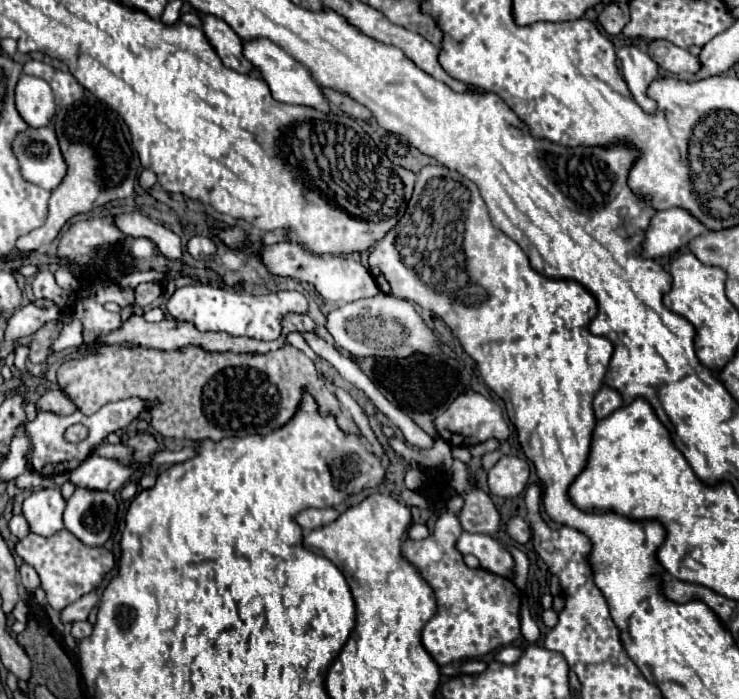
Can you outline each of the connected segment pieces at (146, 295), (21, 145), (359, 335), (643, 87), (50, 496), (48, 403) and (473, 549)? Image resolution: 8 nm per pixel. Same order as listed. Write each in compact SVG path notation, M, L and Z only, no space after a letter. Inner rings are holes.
M144 282L135 288L135 301L133 307L146 307L156 299L156 292L158 296L162 293L161 286L153 282ZM148 284L148 285L141 285Z
M27 128L13 142L21 174L31 184L53 190L67 174L67 164L51 128Z
M377 294L373 298L349 302L325 314L325 328L339 348L353 356L393 356L405 358L413 352L431 354L437 348L437 338L423 324L413 304L391 294Z
M625 46L617 52L617 56L623 62L623 76L625 82L635 98L635 102L647 112L657 112L657 102L647 96L647 88L651 82L659 78L659 66L649 58L647 52L641 52L635 46Z
M43 488L27 496L23 502L23 514L29 520L31 532L53 536L55 532L63 530L65 506L67 502L61 496L59 488Z
M47 390L37 400L37 410L53 412L53 414L59 414L59 416L67 416L67 414L73 414L77 408L61 390Z
M463 532L461 538L457 540L457 548L461 554L477 556L481 562L481 568L487 572L493 572L493 574L505 576L505 578L515 576L511 552L489 534Z

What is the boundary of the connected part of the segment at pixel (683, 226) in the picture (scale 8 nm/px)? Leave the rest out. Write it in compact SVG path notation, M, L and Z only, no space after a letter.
M685 208L659 210L651 218L645 238L645 256L657 258L687 246L691 238L707 232L707 226Z

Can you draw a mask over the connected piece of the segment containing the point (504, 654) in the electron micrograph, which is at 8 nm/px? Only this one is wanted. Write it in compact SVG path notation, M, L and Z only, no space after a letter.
M509 646L509 648L501 648L497 654L495 654L495 660L501 662L501 664L515 664L519 658L521 658L523 650L517 648L517 646Z

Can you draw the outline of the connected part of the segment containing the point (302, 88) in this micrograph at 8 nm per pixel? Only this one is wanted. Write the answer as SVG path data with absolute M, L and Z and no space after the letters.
M243 40L243 56L253 64L253 68L267 82L275 100L283 104L311 106L315 110L329 112L329 104L321 92L321 86L313 80L313 76L309 76L309 70L303 64L297 64L293 56L289 56L283 48L277 48L277 44L273 44L271 40Z

